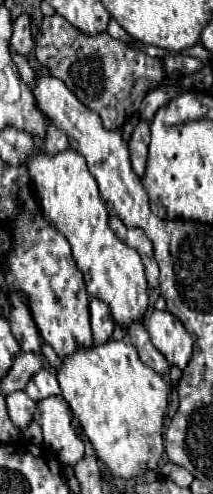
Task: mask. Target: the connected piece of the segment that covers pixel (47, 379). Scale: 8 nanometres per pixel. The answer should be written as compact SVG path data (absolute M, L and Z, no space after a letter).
M46 369L38 371L38 373L30 379L30 383L26 385L24 391L26 391L26 395L28 395L32 401L42 401L42 399L46 399L46 397L50 397L50 395L60 395L60 393L62 393L60 387L58 387L56 375L50 373L50 371L46 371Z

